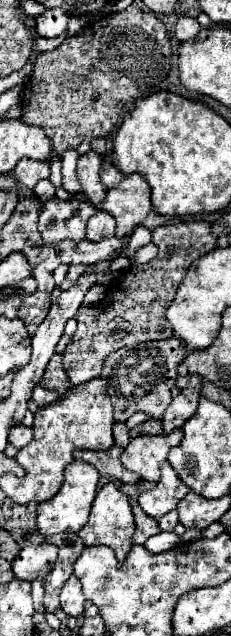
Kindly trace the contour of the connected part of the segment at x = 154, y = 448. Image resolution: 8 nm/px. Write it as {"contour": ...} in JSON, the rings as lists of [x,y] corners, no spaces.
{"contour":[[[174,430],[172,434],[160,434],[160,436],[136,436],[130,440],[130,444],[124,448],[120,462],[124,468],[140,474],[144,480],[158,482],[160,478],[160,462],[168,458],[170,448],[178,446],[182,442],[182,430]]]}

